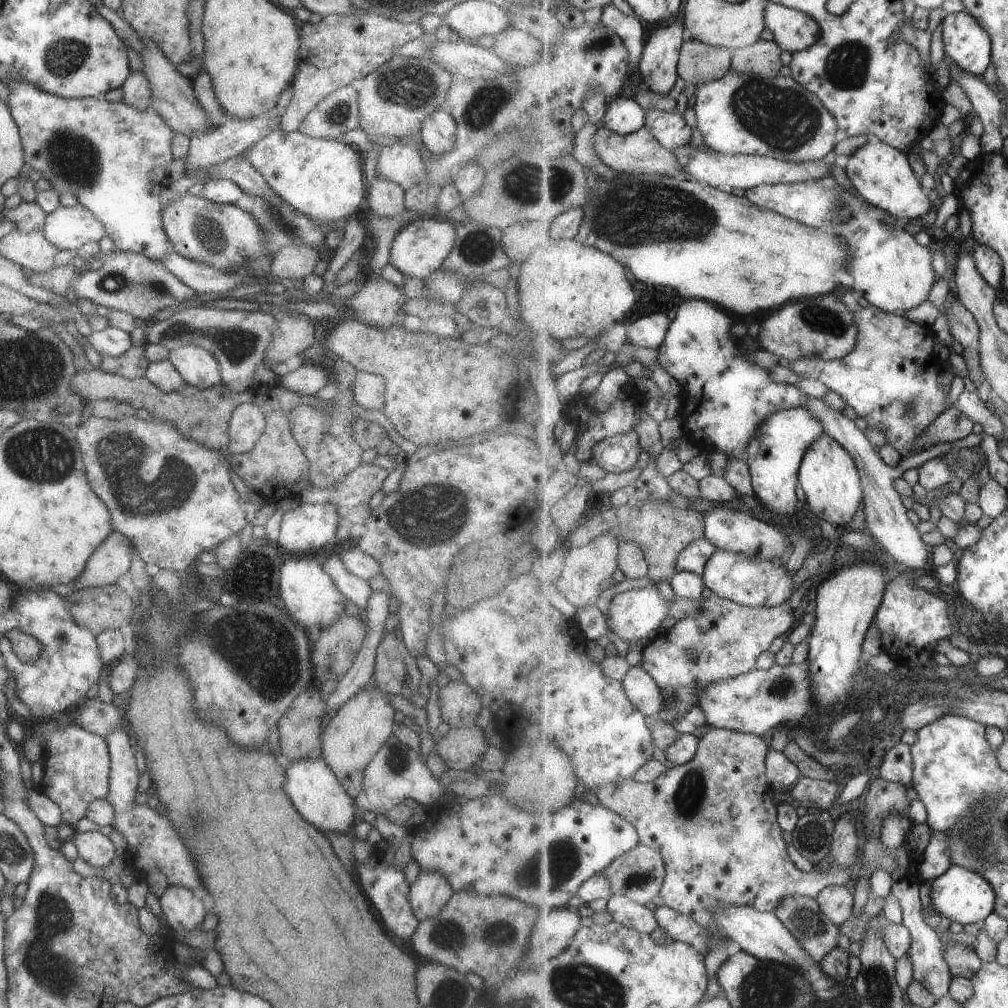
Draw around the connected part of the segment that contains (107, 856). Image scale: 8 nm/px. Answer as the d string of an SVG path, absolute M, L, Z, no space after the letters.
M75 831L70 841L77 850L77 856L91 866L107 866L116 857L111 840L101 832Z

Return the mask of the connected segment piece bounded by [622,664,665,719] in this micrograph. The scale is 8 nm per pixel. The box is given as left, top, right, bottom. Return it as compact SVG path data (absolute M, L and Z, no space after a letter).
M641 664L631 668L622 682L629 700L647 719L656 717L659 711L665 710L665 698L661 688Z

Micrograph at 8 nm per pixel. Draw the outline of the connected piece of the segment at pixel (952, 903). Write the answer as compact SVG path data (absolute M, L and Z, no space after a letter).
M950 865L947 872L931 882L931 904L935 904L937 912L945 918L961 925L984 922L993 912L997 902L997 894L993 884L983 876L963 866Z

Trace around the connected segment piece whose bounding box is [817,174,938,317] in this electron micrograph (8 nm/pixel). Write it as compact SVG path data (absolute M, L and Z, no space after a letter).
M831 174L817 182L821 182L825 190L835 192L835 202L831 204L839 208L839 216L845 220L837 236L849 246L845 271L853 279L851 291L860 293L869 305L901 317L928 300L931 288L938 281L933 268L933 252L921 246L914 235L905 230L905 221L869 204L863 196L857 197L858 192L851 195L851 190L837 184Z

